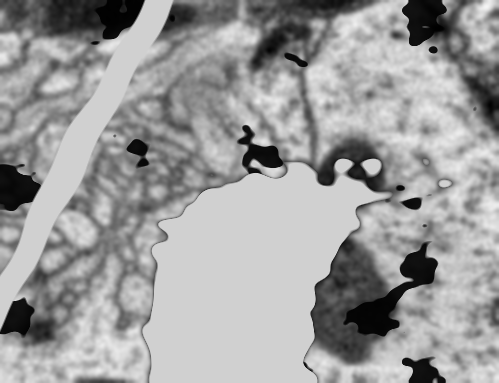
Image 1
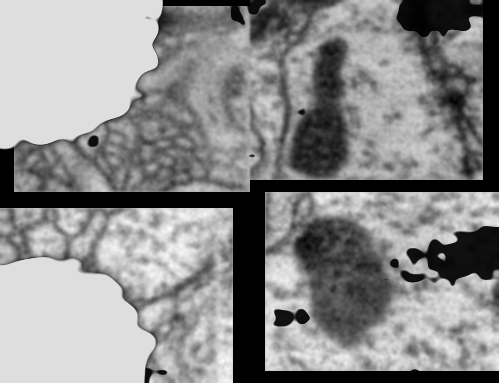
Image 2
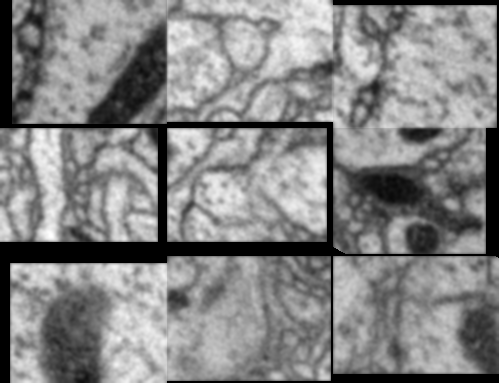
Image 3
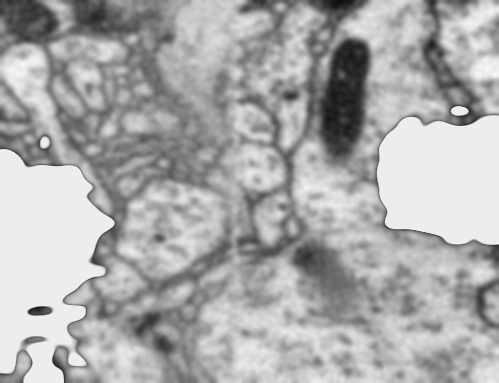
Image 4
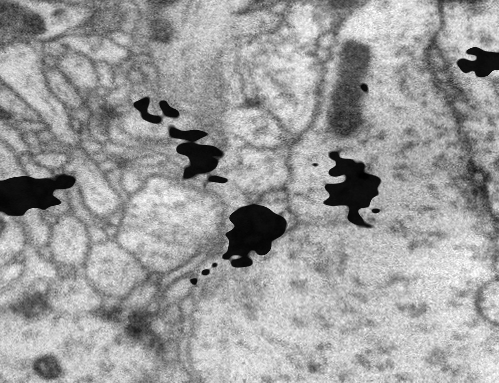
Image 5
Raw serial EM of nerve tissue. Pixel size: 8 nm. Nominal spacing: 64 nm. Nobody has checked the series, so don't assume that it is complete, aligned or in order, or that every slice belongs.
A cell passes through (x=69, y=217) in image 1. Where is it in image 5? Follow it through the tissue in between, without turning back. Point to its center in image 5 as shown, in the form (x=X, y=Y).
(x=68, y=239)

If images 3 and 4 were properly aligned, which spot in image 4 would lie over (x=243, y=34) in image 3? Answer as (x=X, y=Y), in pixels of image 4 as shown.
(x=124, y=289)

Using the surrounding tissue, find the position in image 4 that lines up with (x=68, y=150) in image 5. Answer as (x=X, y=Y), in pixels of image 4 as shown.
(x=57, y=154)

